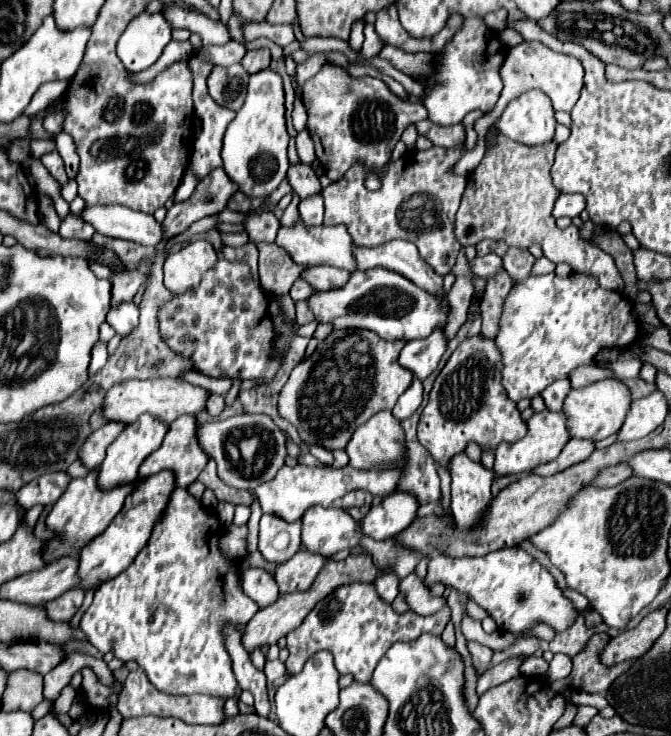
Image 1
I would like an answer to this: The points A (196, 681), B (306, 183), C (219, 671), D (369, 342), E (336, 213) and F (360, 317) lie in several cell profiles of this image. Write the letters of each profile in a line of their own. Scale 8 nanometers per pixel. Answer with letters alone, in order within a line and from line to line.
A C
B
D
E
F

